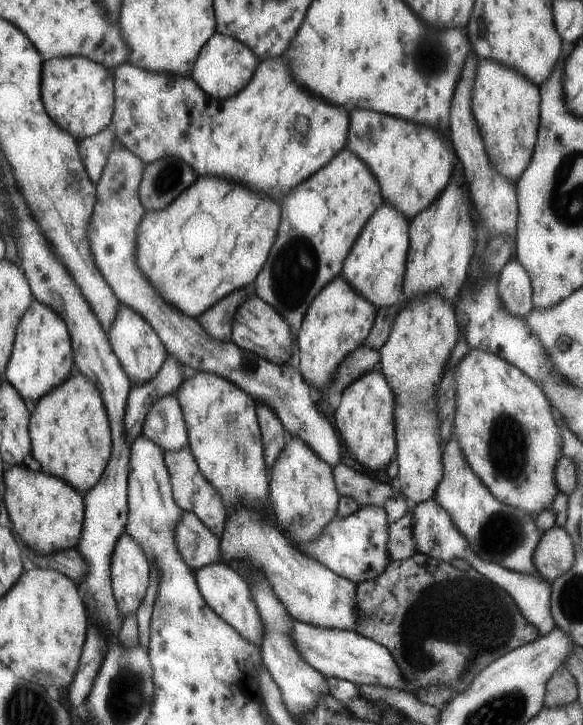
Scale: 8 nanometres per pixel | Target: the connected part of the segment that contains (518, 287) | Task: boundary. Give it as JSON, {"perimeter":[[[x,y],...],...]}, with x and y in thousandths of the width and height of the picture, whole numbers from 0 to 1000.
{"perimeter":[[[883,354],[859,370],[854,411],[861,417],[861,425],[889,439],[901,439],[916,423],[914,397],[906,372]]]}

